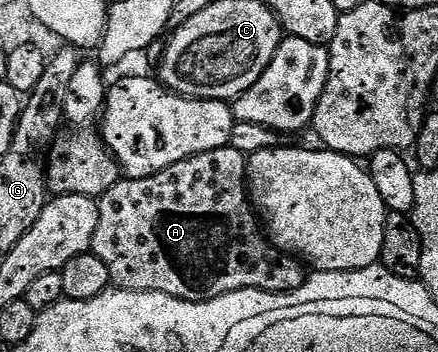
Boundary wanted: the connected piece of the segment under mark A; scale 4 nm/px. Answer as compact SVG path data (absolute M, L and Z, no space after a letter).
M230 147L214 149L213 151L205 151L201 155L193 155L181 163L173 163L148 177L121 179L113 187L109 187L109 191L105 191L102 197L98 198L97 231L93 231L93 243L90 252L95 253L97 259L101 259L101 263L105 263L105 267L109 269L112 286L128 289L134 293L173 295L177 299L185 299L186 301L208 301L242 289L263 289L267 293L292 293L297 291L297 287L301 287L305 280L304 266L291 254L283 252L273 244L271 238L261 228L261 221L252 206L246 183L247 159L248 154Z

